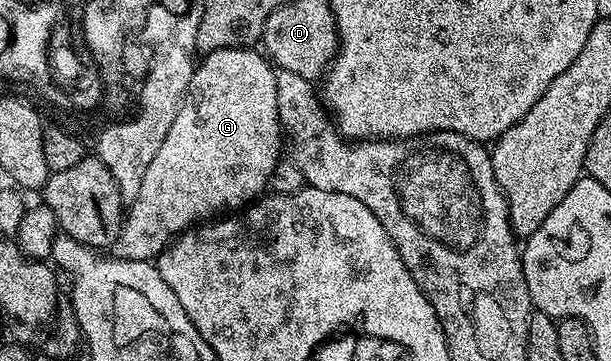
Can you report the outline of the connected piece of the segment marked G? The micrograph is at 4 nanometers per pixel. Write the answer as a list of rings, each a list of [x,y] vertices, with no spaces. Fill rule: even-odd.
[[[240,46],[228,48],[227,50],[212,50],[203,57],[206,58],[203,62],[201,59],[197,63],[194,75],[190,81],[190,87],[186,89],[185,99],[176,112],[176,120],[172,120],[172,126],[168,128],[168,136],[164,136],[164,144],[160,144],[160,148],[156,148],[156,156],[152,156],[150,161],[145,163],[144,168],[146,168],[146,171],[143,172],[142,179],[138,182],[138,191],[134,194],[134,203],[131,206],[129,203],[128,213],[122,219],[122,231],[117,240],[114,241],[112,247],[113,257],[140,260],[141,262],[157,259],[158,255],[183,230],[191,229],[195,224],[205,223],[207,220],[221,215],[223,211],[237,211],[239,208],[255,201],[269,187],[272,168],[276,168],[280,157],[278,149],[281,148],[282,142],[284,146],[284,135],[281,126],[278,124],[278,109],[276,108],[276,70],[261,53],[258,55],[256,51],[257,49],[254,48],[243,48]]]

